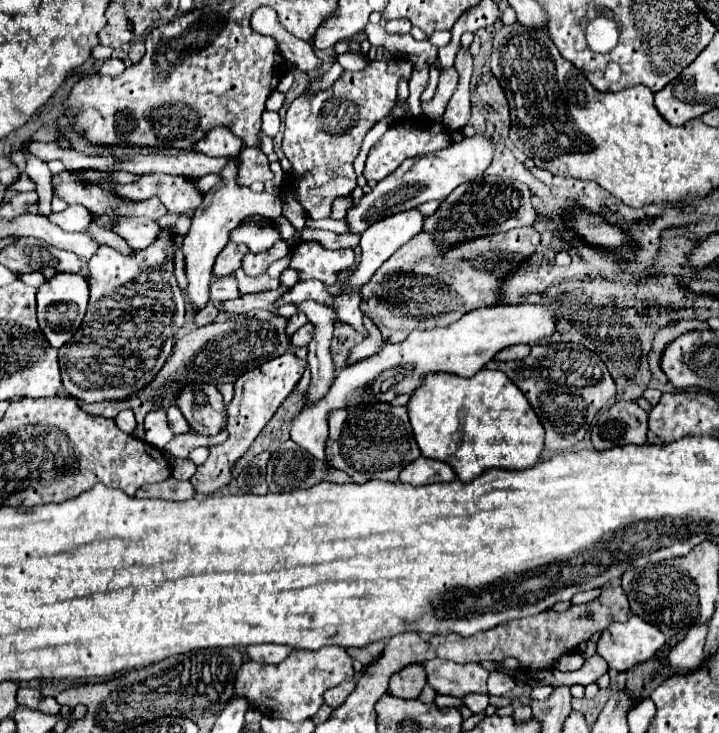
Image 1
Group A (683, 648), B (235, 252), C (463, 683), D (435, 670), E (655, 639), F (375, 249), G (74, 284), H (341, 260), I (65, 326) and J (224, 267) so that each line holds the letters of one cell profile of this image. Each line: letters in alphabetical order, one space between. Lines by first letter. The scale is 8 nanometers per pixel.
A
B J
C D
E
F
G I
H

